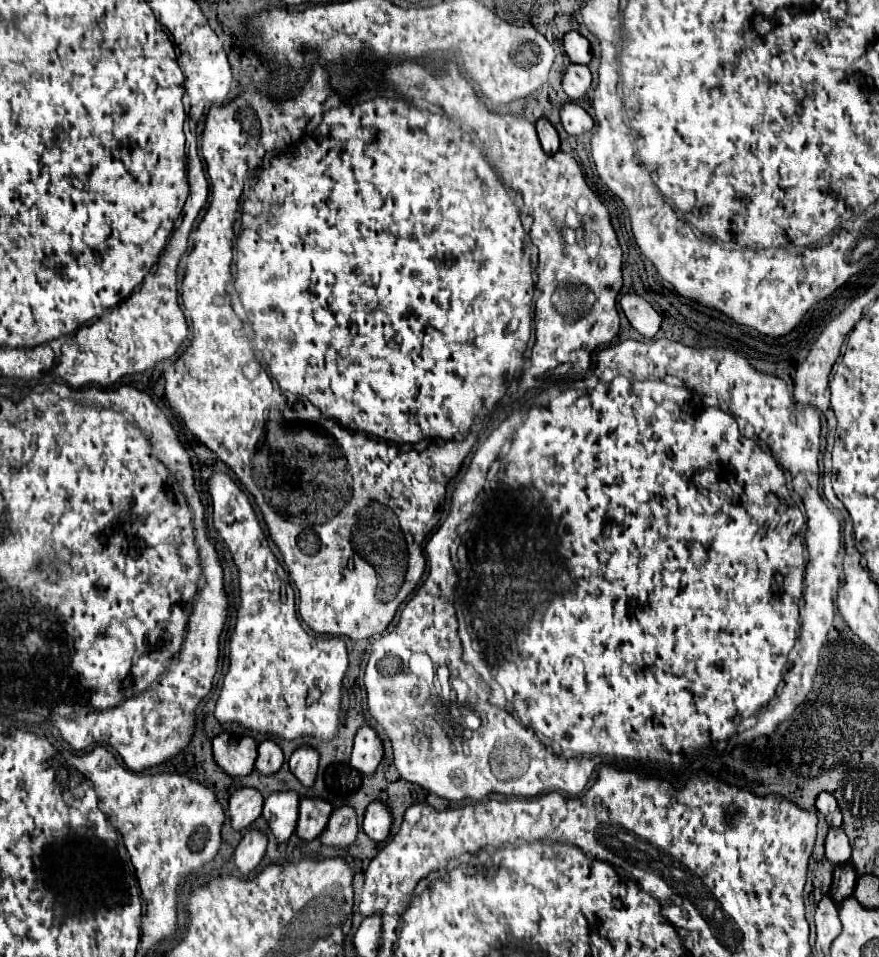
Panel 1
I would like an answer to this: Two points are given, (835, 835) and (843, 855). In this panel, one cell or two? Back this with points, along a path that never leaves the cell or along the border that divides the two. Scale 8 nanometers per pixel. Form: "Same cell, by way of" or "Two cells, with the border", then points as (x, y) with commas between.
Same cell, by way of (842, 844)

